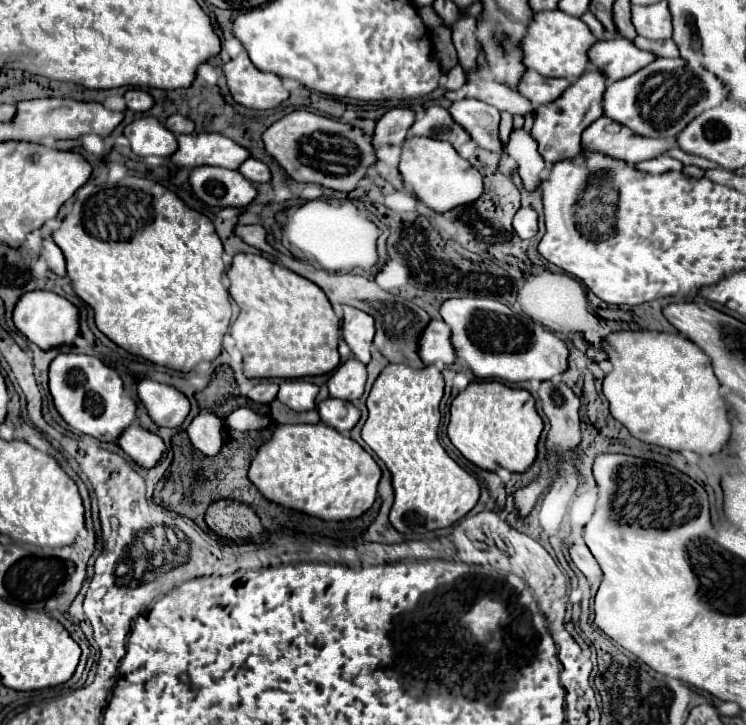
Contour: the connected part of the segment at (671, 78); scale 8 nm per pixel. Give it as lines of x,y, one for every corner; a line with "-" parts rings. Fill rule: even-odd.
656,58
640,72
608,84
604,94
604,114
628,126
632,132
650,138
674,138
690,120
722,104
728,98
726,86
706,68
690,70
684,58

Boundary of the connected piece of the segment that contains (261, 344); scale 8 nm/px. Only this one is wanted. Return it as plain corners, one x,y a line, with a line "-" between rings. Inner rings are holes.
236,254
228,278
228,292
240,306
230,334
244,356
246,378
322,376
340,364
340,324
324,292
314,282
260,254

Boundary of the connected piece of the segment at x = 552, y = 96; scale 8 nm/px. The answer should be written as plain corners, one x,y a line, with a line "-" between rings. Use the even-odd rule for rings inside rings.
526,72
518,84
518,90
538,108
560,98
568,86
570,82
566,78
546,78
538,76
538,72

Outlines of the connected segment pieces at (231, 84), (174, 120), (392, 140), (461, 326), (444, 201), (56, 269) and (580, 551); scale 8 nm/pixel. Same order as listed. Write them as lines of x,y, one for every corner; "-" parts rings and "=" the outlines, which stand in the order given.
244,50
226,62
222,70
232,98
244,108
274,110
290,96
290,92
282,86
280,76
258,70
=
172,114
166,120
166,128
172,130
174,134
192,134
194,132
194,122
182,114
=
392,108
388,110
376,124
374,136
372,136
372,144
400,144
406,134
408,128
414,122
414,112
410,108
=
452,298
440,306
444,322
452,328
452,344
460,362
464,362
476,378
494,378
504,382
526,382
526,380
552,380
568,368
568,346
554,332
536,324
526,314
516,314
506,304
492,298
=
410,138
404,142
404,152
400,160
400,174
404,182
412,188
416,198
424,202
434,212
448,212
462,204
472,204
480,200
484,192
482,174
464,158
458,156
458,152
452,148
452,144
446,144
442,140
434,138
=
44,238
42,240
42,256
48,264
48,270
58,274
58,276
66,276
66,268
64,268
64,254
62,250
54,244
52,238
=
576,542
572,548
570,548
570,556
574,560
574,564
580,568
580,572
590,580
590,582
598,582
602,578
602,570
600,566
596,564
594,556
590,554
590,550
586,548
584,542

